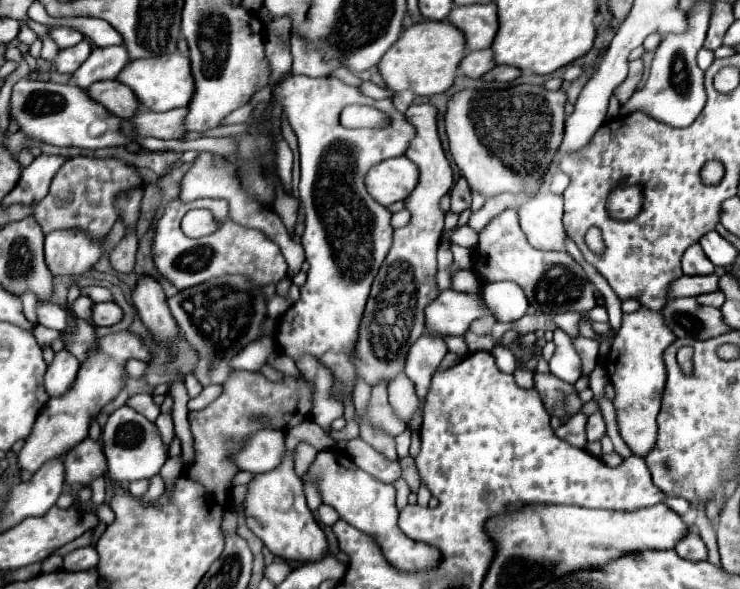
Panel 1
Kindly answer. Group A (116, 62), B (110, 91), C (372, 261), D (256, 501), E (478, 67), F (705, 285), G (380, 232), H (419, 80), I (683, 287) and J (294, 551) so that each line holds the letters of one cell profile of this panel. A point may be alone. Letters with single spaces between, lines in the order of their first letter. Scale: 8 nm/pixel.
A
B
C G
D J
E
F I
H

